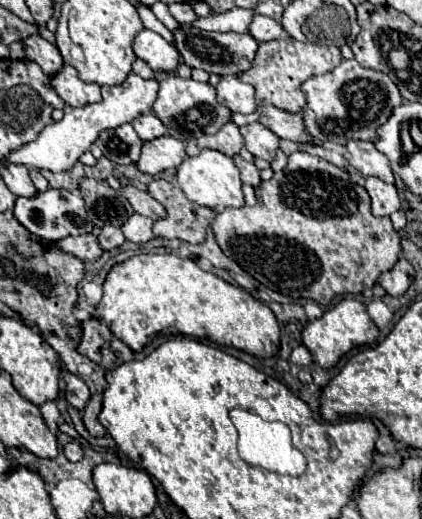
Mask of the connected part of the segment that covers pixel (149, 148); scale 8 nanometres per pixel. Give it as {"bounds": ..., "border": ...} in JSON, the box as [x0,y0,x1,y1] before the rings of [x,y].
{"bounds":[137,135,187,175],"border":[[[163,135],[157,139],[145,141],[137,167],[143,173],[157,175],[165,169],[171,169],[171,167],[175,169],[185,157],[187,157],[185,145],[179,139],[173,139],[171,135]]]}

